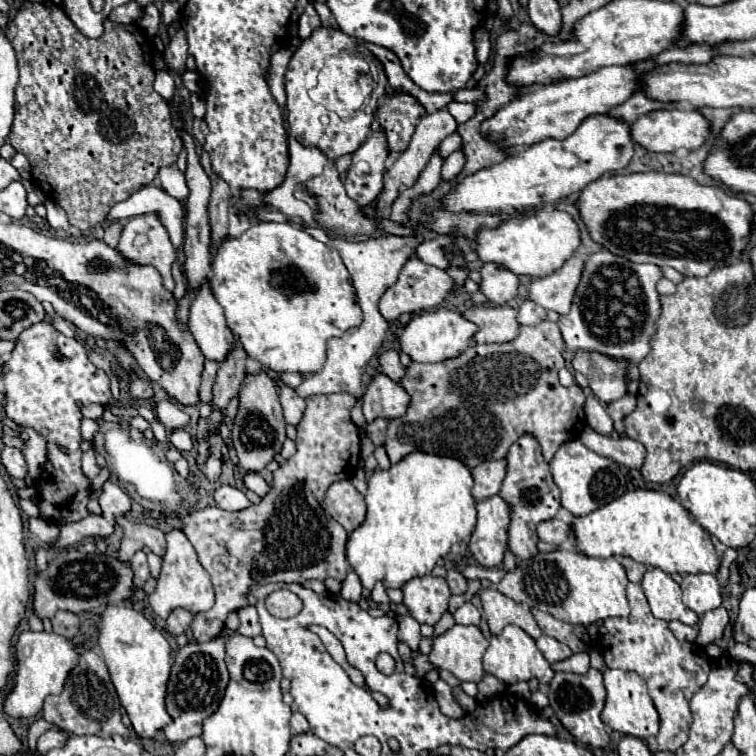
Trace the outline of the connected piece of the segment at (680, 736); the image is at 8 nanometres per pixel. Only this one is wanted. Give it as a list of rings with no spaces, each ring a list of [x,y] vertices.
[[[628,584],[628,600],[630,600],[630,616],[626,618],[606,618],[598,628],[602,640],[602,656],[608,668],[632,670],[642,676],[648,684],[648,694],[660,714],[660,732],[656,736],[658,750],[676,752],[688,738],[692,714],[688,708],[688,700],[692,694],[706,684],[710,672],[710,660],[702,650],[702,668],[698,648],[690,642],[680,642],[668,628],[668,622],[652,616],[648,600],[640,588],[640,584]]]

